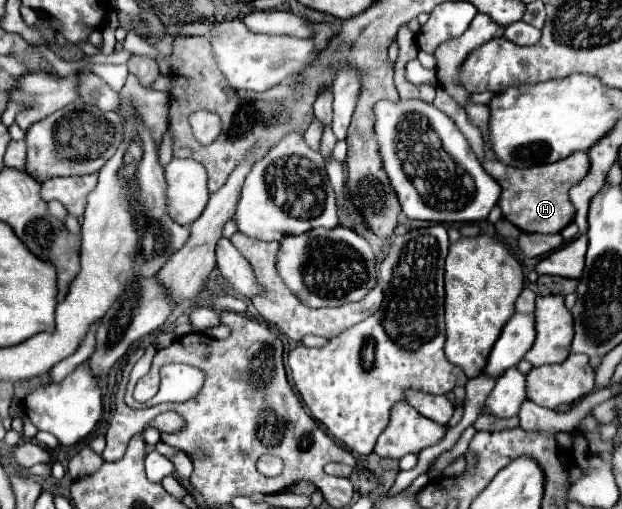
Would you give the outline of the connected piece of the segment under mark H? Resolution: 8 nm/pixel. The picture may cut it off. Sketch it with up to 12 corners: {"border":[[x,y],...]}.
{"border":[[584,151],[538,167],[484,169],[502,187],[504,219],[558,233],[574,219],[568,191],[588,173]]}

